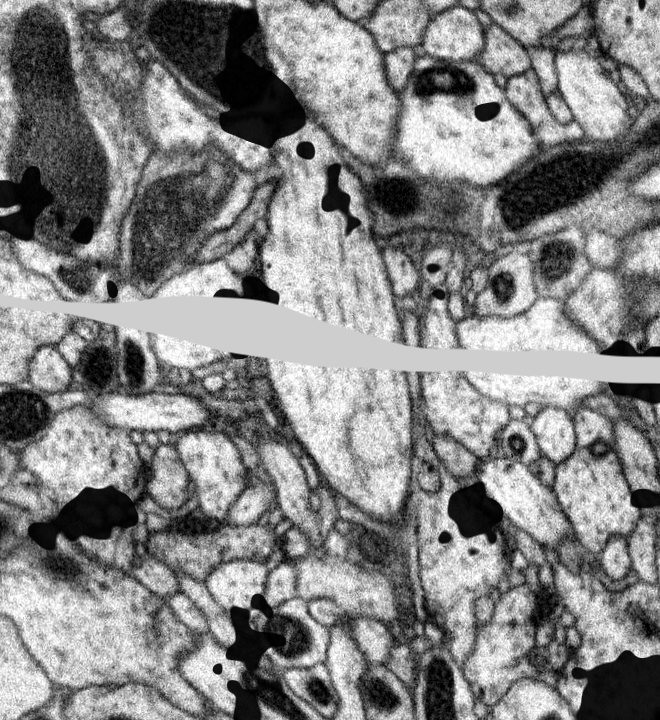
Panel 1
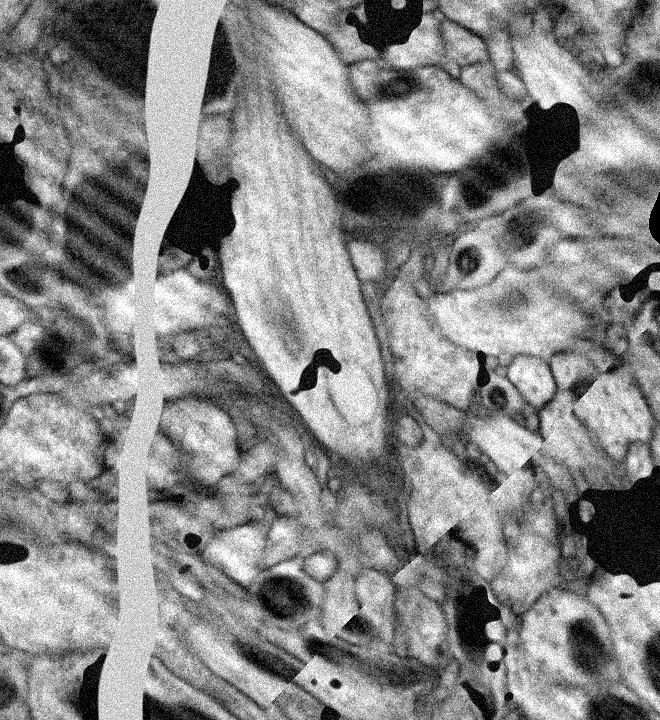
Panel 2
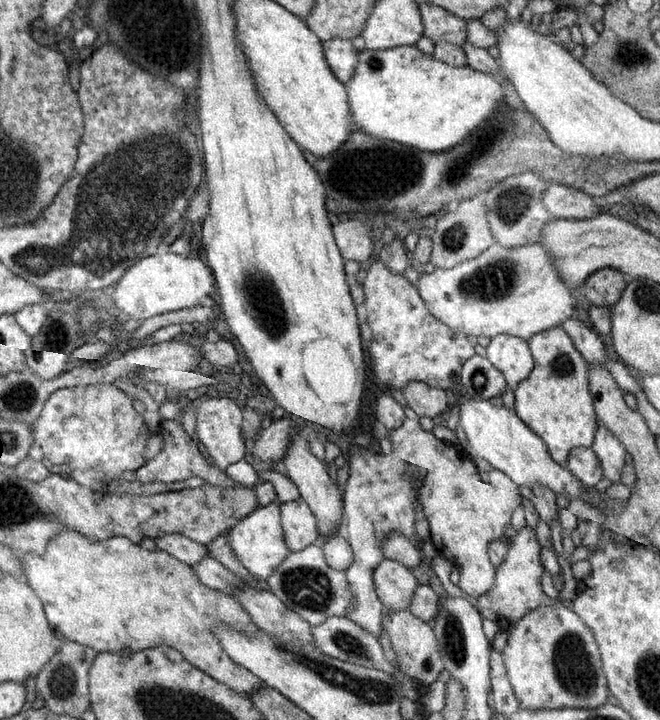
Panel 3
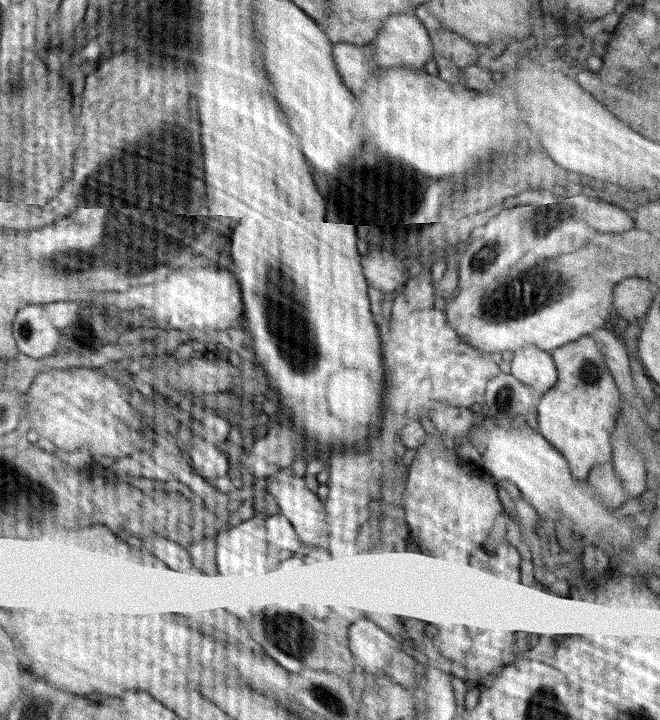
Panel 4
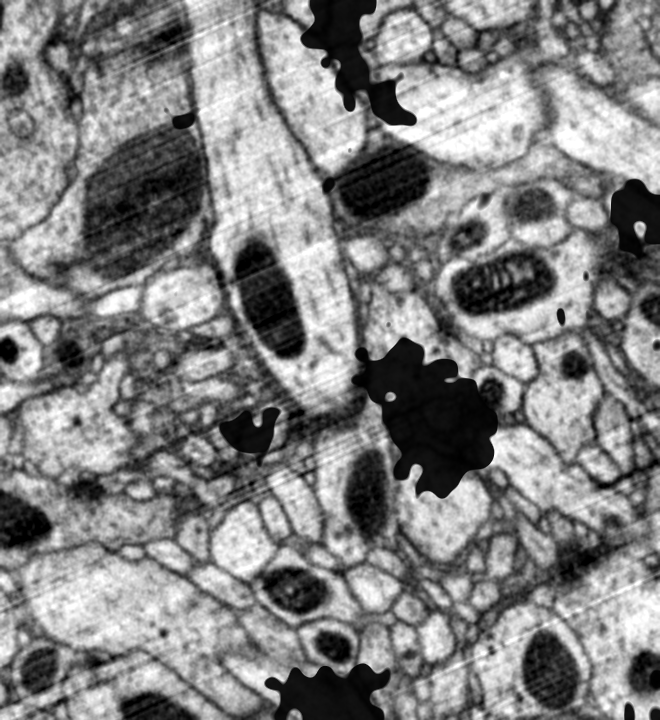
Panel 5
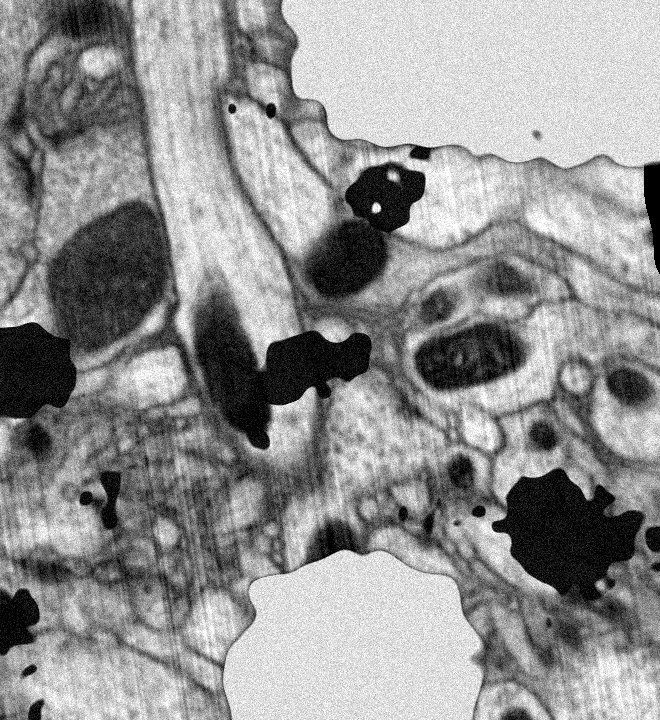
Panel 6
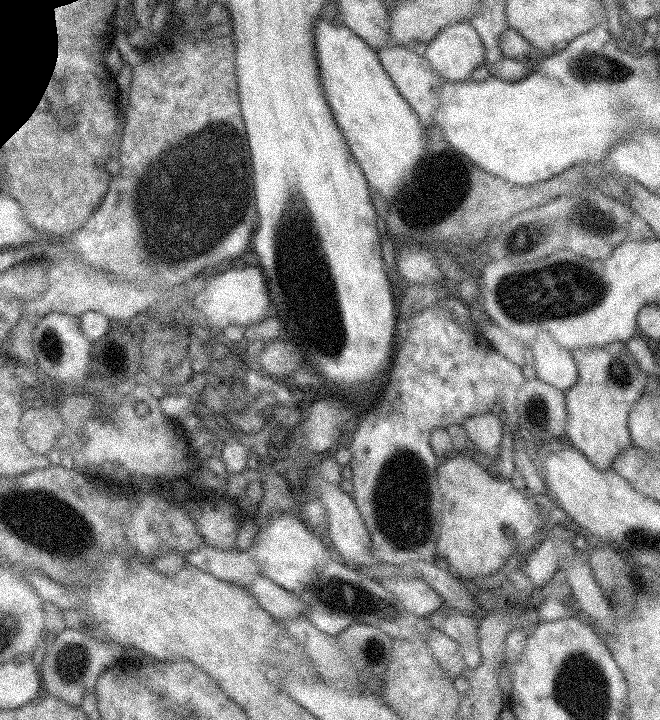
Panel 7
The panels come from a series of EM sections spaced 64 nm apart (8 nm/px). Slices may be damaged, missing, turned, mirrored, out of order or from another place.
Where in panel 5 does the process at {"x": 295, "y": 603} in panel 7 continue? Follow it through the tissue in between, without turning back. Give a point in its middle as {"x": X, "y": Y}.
{"x": 234, "y": 594}

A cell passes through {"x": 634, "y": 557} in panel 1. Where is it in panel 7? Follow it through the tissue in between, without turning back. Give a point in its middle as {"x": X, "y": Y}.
{"x": 647, "y": 419}

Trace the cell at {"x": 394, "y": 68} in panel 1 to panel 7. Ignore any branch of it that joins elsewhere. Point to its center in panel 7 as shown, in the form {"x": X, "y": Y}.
{"x": 419, "y": 82}

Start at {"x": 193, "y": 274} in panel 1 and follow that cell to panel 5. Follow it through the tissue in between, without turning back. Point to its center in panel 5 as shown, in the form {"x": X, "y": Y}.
{"x": 185, "y": 298}

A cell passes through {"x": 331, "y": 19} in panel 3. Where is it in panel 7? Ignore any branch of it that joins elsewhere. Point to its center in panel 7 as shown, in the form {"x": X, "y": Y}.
{"x": 453, "y": 0}

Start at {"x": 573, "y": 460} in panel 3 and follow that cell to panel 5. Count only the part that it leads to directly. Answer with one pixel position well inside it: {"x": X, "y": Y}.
{"x": 601, "y": 468}

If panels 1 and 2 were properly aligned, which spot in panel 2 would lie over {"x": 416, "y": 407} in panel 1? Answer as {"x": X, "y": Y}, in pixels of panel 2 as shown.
{"x": 391, "y": 364}

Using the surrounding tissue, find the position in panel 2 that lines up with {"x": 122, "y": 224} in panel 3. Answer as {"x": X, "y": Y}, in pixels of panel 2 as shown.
{"x": 114, "y": 241}

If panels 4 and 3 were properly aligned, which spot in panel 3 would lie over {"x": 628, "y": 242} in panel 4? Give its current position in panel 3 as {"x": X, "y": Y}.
{"x": 598, "y": 232}

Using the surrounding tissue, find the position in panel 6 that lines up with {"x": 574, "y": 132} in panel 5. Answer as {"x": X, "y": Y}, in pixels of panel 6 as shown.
{"x": 535, "y": 205}

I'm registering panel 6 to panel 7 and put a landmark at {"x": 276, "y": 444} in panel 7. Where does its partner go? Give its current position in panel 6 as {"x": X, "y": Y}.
{"x": 206, "y": 521}

